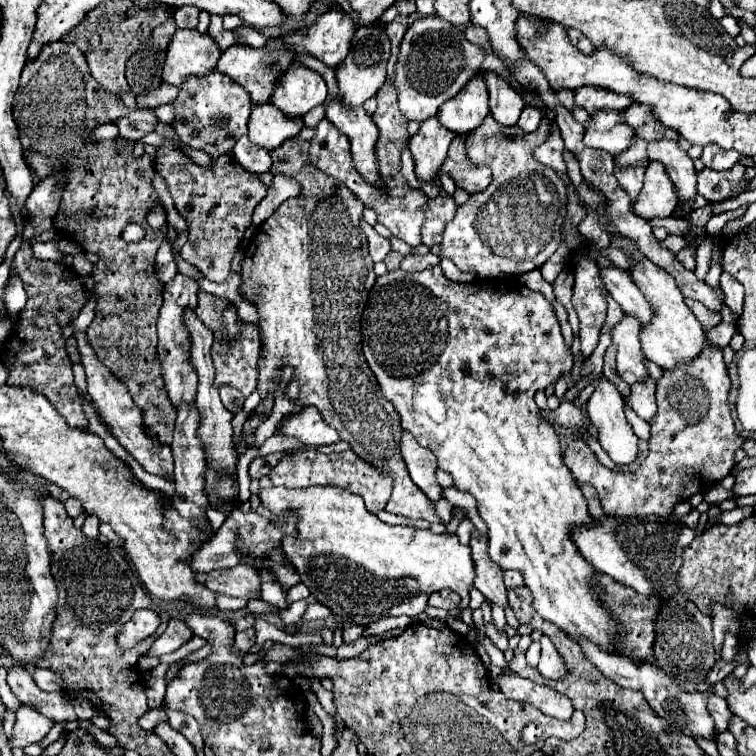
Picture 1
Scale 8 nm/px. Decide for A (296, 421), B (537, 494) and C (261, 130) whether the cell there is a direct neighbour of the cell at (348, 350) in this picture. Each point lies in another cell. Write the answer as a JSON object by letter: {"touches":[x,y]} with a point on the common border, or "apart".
{"A":{"touches":[324,421]},"B":{"touches":[367,362]},"C":{"touches":[282,143]}}

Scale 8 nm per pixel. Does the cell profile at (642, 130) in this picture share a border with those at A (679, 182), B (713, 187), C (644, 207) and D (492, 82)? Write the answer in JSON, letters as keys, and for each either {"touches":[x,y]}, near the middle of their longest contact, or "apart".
{"A":{"touches":[663,139]},"B":"apart","C":"apart","D":"apart"}

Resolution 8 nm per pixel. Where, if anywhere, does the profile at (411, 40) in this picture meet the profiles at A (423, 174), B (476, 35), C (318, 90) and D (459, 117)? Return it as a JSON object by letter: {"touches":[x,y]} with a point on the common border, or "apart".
{"A":{"touches":[427,119]},"B":{"touches":[472,41]},"C":"apart","D":{"touches":[456,93]}}

